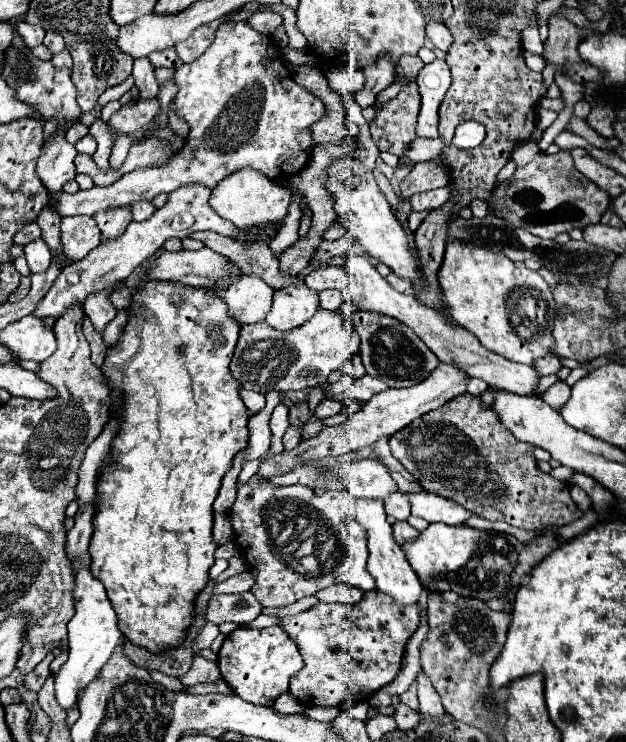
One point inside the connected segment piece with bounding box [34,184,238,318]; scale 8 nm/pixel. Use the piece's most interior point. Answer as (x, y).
(187, 210)

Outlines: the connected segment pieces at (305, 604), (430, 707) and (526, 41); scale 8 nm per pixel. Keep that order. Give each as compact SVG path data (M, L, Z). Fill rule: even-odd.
M315 596L304 597L297 602L280 608L263 608L262 613L283 618L288 615L296 615L308 610L318 604L319 600Z
M424 670L418 672L416 682L418 682L420 712L422 712L422 714L430 714L430 716L440 716L440 714L444 714L444 706L442 706L442 702L440 702L440 696L438 696L438 692L432 688L432 682L430 682L428 676L424 674Z
M528 27L522 32L522 46L524 50L544 58L543 43L538 27Z

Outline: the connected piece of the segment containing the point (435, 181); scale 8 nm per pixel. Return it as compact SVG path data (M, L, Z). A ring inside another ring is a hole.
M438 160L418 162L410 170L410 174L402 180L400 196L410 198L414 194L434 190L440 186L448 186L448 184L450 184L450 176L448 176L448 170L444 168L444 164L440 164Z

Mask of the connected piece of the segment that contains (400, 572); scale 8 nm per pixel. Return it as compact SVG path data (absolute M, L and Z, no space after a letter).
M358 498L356 500L356 522L366 530L368 548L367 570L374 576L378 590L390 594L398 604L416 604L422 592L422 584L416 572L410 568L402 548L392 538L392 526L386 522L384 506L378 498Z

